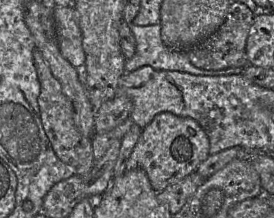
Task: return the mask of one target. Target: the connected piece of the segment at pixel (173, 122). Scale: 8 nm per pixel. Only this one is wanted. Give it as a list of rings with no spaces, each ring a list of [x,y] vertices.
[[[170,112],[157,114],[145,126],[126,161],[126,170],[143,170],[155,192],[195,172],[201,162],[209,156],[209,140],[201,126],[193,119]]]

